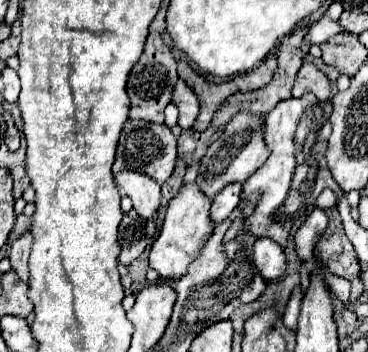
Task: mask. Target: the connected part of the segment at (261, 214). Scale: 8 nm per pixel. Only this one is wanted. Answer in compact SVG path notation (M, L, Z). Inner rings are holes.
M312 93L302 95L300 99L284 99L280 101L264 121L264 143L270 149L270 157L266 163L242 185L242 201L248 201L254 193L260 193L258 203L254 205L254 211L250 217L240 213L232 227L224 235L224 243L232 241L240 231L248 231L254 237L272 237L280 247L286 247L288 233L292 223L312 209L316 197L330 187L336 195L342 193L342 189L336 185L328 163L324 161L324 151L328 147L330 137L330 103L318 101ZM302 123L308 123L308 133L300 135Z

